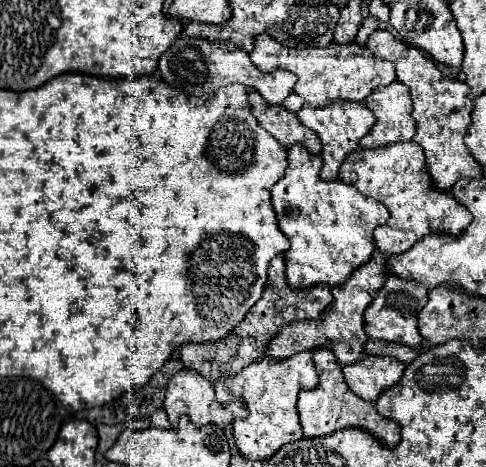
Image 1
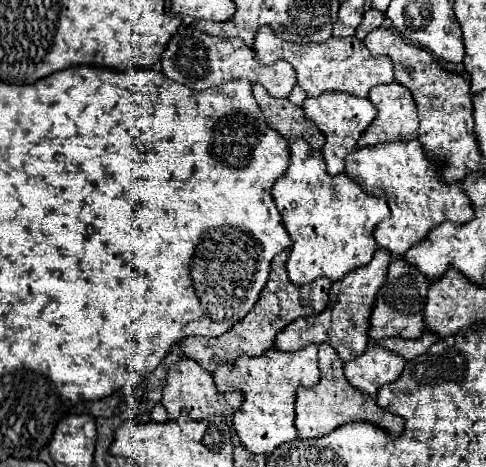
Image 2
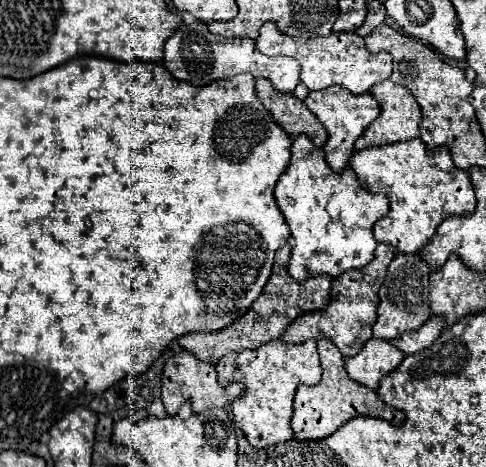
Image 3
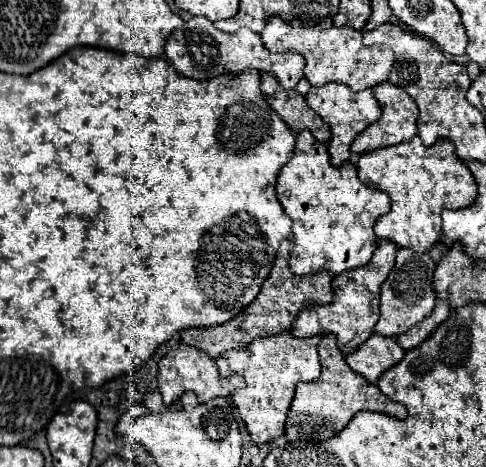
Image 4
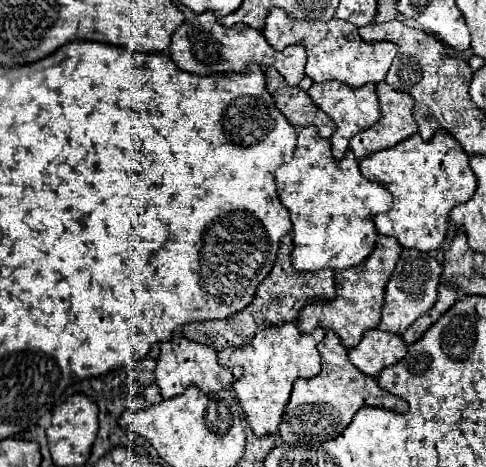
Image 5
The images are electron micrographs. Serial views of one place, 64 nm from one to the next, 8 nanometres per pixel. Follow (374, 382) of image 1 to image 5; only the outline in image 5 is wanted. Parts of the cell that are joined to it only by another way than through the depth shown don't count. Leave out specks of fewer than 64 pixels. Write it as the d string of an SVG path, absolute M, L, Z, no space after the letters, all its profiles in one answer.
M374 328L368 330L362 342L348 352L348 358L360 372L378 378L384 368L400 362L406 352L408 348L400 336Z

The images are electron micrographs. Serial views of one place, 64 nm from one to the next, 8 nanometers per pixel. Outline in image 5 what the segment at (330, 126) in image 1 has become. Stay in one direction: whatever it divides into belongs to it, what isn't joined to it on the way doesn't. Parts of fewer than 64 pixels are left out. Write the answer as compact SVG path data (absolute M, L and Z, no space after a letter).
M336 80L320 82L320 84L312 84L312 88L308 90L308 96L336 124L336 130L330 138L332 154L336 156L336 160L344 158L344 154L348 150L348 142L354 134L358 134L360 130L366 130L368 126L372 126L380 118L380 104L378 104L378 96L374 92L374 84L366 84L362 88L348 88L348 84L342 84Z

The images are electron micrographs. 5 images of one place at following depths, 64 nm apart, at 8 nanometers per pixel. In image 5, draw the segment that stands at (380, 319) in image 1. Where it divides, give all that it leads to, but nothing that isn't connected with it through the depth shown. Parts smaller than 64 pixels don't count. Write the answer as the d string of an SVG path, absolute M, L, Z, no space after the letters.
M404 248L396 264L396 270L386 284L382 320L378 324L378 330L392 332L392 334L404 334L406 328L416 322L416 318L420 318L434 306L438 298L438 286L440 286L440 262L436 262L436 258L432 258L426 252Z

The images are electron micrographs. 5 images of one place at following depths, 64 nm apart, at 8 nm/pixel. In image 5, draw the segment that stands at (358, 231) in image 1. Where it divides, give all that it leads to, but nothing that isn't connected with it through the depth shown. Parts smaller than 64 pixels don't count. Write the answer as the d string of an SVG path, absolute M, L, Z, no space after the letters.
M304 126L298 132L296 152L288 164L282 164L276 170L276 184L278 196L292 218L292 266L298 272L316 272L320 268L330 268L338 272L362 264L372 252L378 238L378 232L374 228L374 216L392 208L392 194L382 184L370 182L360 176L358 160L354 158L354 154L346 152L344 160L336 160L332 156L330 140L320 138L316 128L312 126Z

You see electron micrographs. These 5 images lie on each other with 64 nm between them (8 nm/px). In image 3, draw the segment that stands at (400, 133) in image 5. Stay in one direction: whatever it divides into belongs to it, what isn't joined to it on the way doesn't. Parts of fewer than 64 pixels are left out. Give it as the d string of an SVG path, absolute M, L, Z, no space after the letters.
M386 80L386 82L380 82L380 84L372 86L370 94L372 94L374 100L380 104L380 116L378 116L378 118L366 128L366 132L356 140L356 144L354 144L356 150L418 138L418 124L420 124L422 114L420 114L420 108L418 108L414 96L412 96L412 92L408 92L408 88L398 86L398 84L394 84L392 80Z

